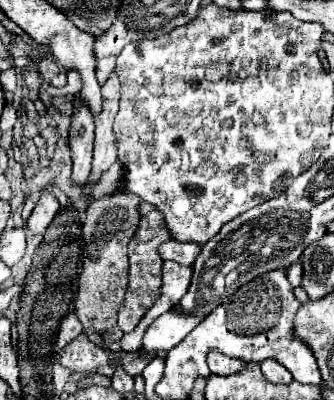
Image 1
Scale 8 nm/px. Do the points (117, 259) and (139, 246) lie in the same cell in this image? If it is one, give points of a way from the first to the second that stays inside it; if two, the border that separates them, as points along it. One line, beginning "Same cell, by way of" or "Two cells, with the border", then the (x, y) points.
Two cells, with the border (125, 334), (118, 327), (117, 314), (124, 302), (126, 289), (128, 288), (128, 243), (138, 230), (141, 217)

